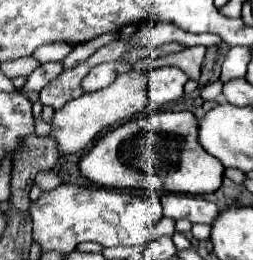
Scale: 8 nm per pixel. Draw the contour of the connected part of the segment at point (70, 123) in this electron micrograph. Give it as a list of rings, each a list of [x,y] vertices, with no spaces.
[[[133,67],[131,71],[119,75],[113,85],[109,85],[101,91],[95,91],[95,93],[85,93],[79,99],[69,101],[63,109],[55,111],[53,121],[51,121],[51,125],[53,125],[51,137],[57,141],[59,151],[61,153],[85,151],[93,143],[93,139],[97,137],[99,131],[103,131],[105,127],[109,127],[121,119],[127,119],[135,113],[141,113],[149,103],[147,75],[149,75],[147,69]]]

